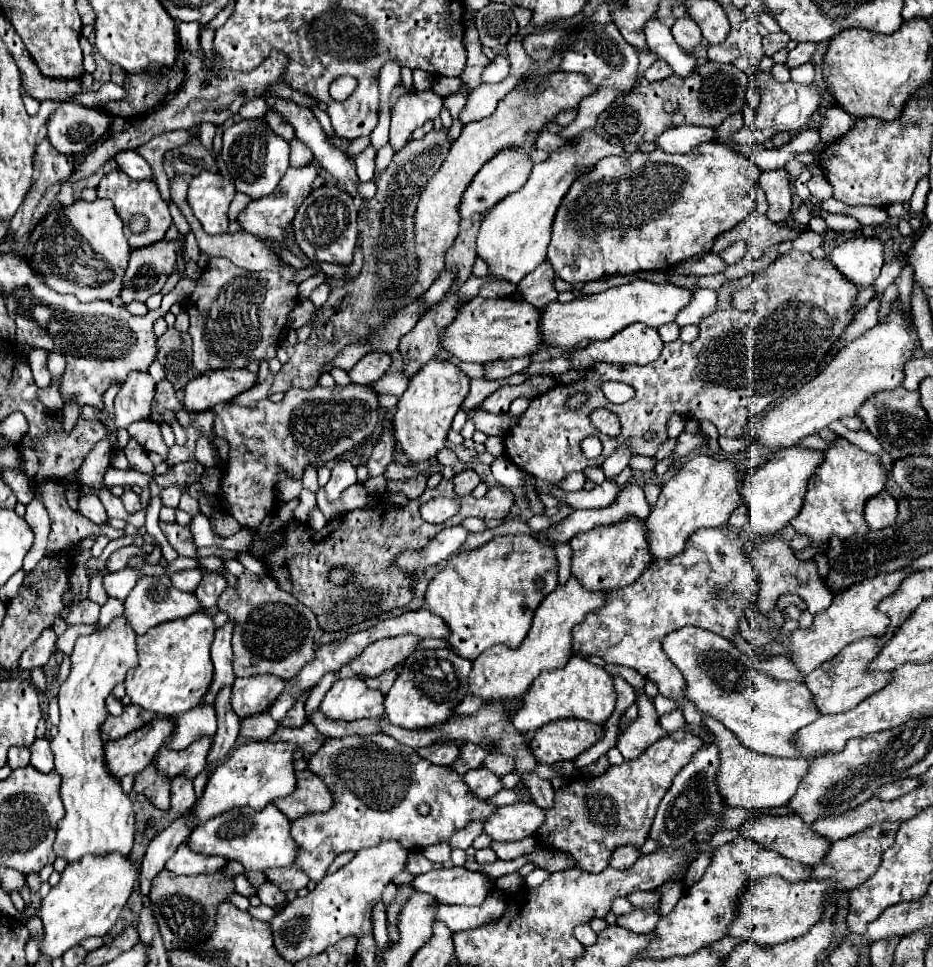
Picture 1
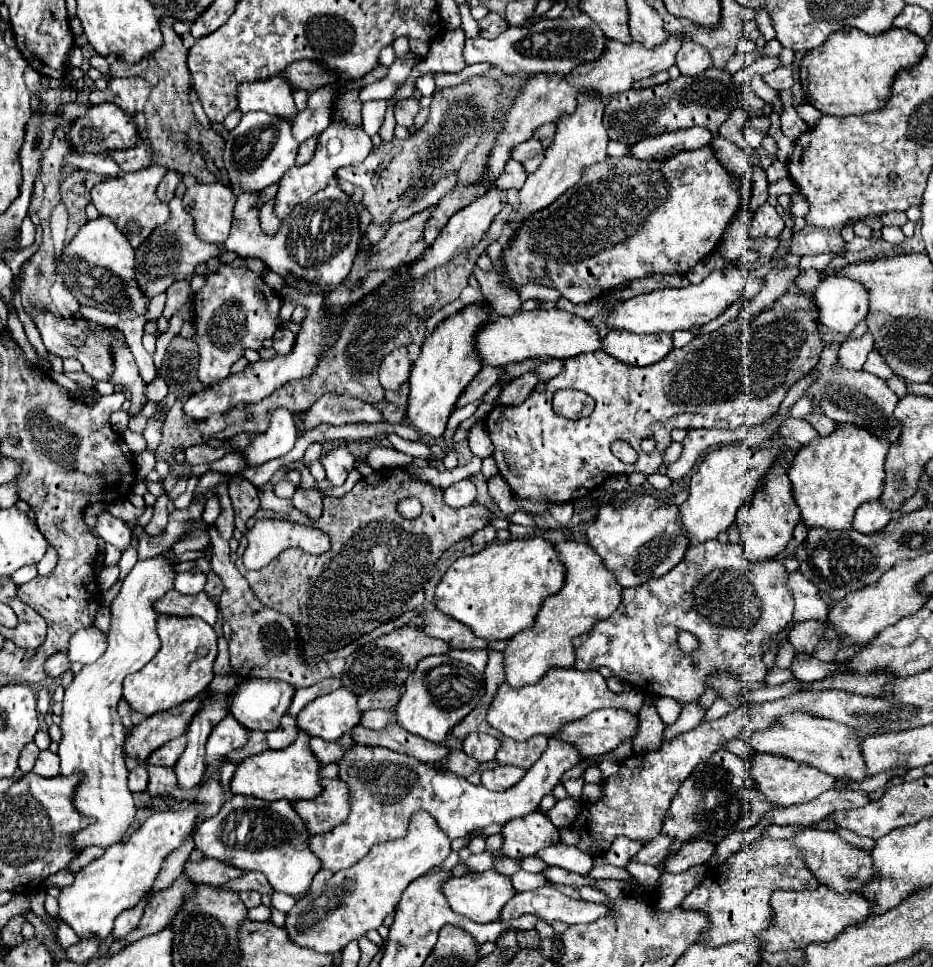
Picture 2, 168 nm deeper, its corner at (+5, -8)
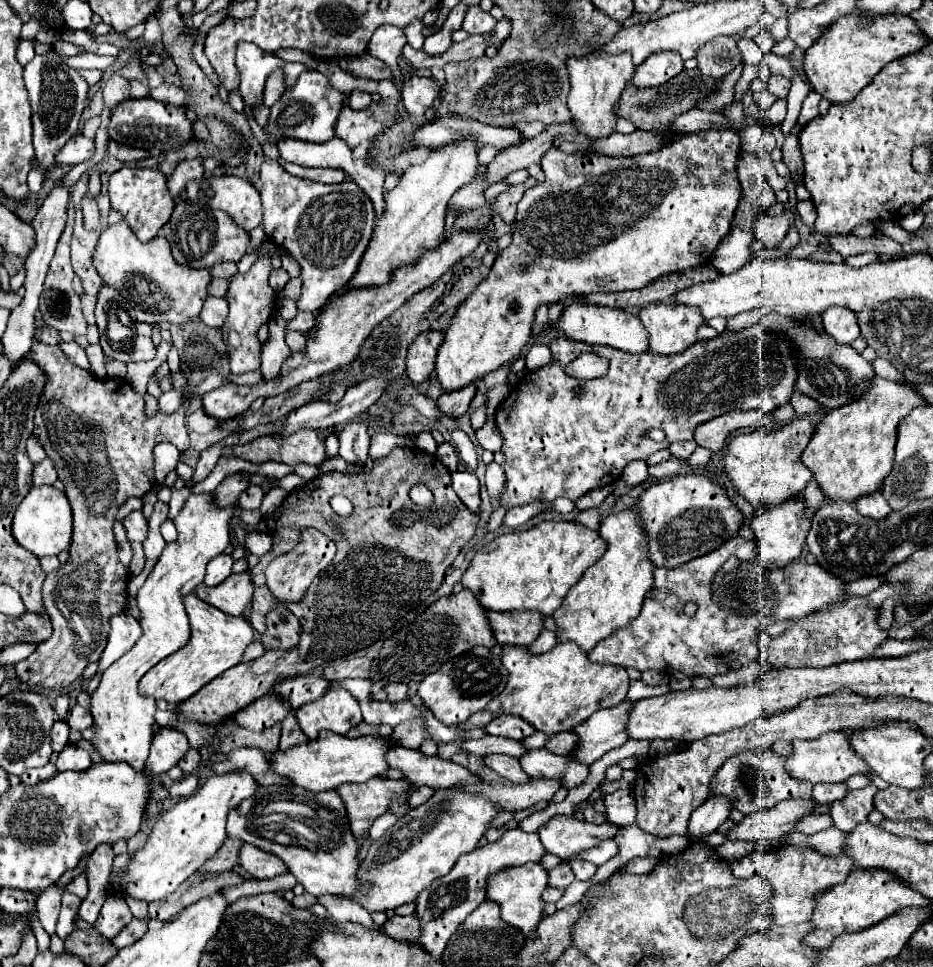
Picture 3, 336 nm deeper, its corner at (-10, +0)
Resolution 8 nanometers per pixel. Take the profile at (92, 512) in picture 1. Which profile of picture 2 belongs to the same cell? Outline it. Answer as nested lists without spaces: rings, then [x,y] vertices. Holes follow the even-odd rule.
[[[103,511],[97,515],[97,523],[95,523],[95,531],[101,539],[105,539],[107,543],[115,545],[119,551],[129,547],[131,541],[131,529],[121,521],[115,519],[113,515],[109,515],[109,511]]]

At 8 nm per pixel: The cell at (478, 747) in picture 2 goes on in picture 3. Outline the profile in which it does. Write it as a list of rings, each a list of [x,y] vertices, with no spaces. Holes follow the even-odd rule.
[[[498,715],[494,717],[488,725],[486,725],[488,735],[502,735],[502,737],[512,737],[512,739],[526,739],[528,735],[532,735],[536,729],[530,723],[524,723],[524,719],[520,719],[518,715]]]

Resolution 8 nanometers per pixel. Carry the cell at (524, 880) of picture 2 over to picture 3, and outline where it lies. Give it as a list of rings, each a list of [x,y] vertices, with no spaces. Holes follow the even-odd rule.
[[[566,861],[560,863],[558,867],[554,867],[552,871],[548,871],[548,875],[550,875],[548,885],[550,887],[560,887],[560,889],[566,889],[576,879],[574,873],[572,873],[572,869],[570,869],[570,865]]]

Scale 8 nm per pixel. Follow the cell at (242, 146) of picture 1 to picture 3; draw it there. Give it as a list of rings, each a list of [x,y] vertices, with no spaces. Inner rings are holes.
[[[302,71],[300,79],[296,79],[296,85],[292,91],[286,91],[282,99],[272,107],[270,111],[270,123],[266,135],[276,143],[280,135],[290,135],[294,139],[304,139],[312,143],[326,143],[334,137],[334,127],[340,111],[346,107],[346,93],[334,89],[320,71]]]

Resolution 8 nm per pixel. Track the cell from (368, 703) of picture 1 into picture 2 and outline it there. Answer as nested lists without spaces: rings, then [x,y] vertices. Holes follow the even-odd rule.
[[[337,689],[329,695],[311,701],[297,717],[299,729],[305,729],[311,737],[335,741],[349,733],[359,721],[363,711],[357,707],[357,695],[347,689]]]

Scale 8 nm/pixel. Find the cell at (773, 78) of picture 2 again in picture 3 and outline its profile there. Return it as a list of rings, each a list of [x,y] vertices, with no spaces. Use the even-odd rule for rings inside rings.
[[[772,75],[766,83],[766,91],[770,91],[772,95],[776,95],[778,99],[786,99],[788,91],[790,91],[790,81],[780,77],[780,75]]]

